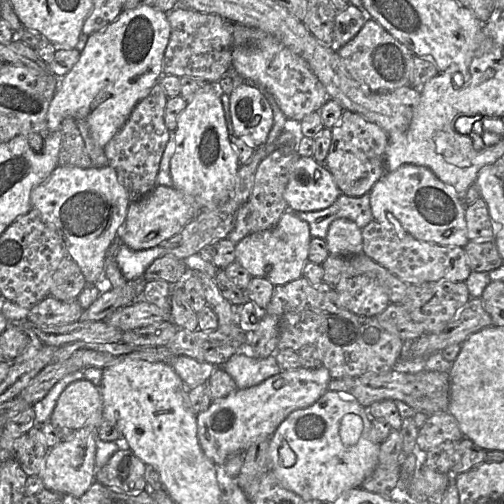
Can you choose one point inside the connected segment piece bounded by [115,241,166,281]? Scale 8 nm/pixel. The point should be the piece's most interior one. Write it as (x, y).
(133, 263)

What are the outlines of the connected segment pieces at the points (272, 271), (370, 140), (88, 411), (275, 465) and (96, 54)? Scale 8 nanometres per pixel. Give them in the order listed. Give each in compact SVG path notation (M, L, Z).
M287 210L274 227L250 233L236 244L236 262L252 277L265 278L274 286L284 285L302 277L311 239L309 224L294 211Z
M344 110L331 132L331 145L324 164L331 172L338 188L342 193L352 197L370 193L376 182L386 173L385 156L389 143L388 133L378 124L348 110Z
M78 380L61 393L49 423L77 431L87 426L98 427L103 421L100 388L90 381Z
M328 390L311 406L289 414L269 438L270 471L281 486L306 501L321 502L333 502L346 491L360 488L377 465L380 447L370 439L367 408L348 393Z
M152 5L123 9L116 20L104 29L88 36L87 43L72 69L65 74L47 111L49 132L61 129L65 118L71 117L87 124L93 140L102 148L122 128L135 105L143 99L162 76L164 52L169 42L170 24L168 13Z

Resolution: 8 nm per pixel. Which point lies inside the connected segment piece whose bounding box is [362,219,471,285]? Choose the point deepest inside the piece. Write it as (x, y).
(414, 261)

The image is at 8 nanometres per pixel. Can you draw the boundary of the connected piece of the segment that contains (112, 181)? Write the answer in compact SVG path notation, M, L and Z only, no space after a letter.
M109 164L99 168L58 165L47 180L33 189L31 203L60 239L66 256L78 264L87 286L102 281L106 251L112 241L120 237L130 203L114 168Z

